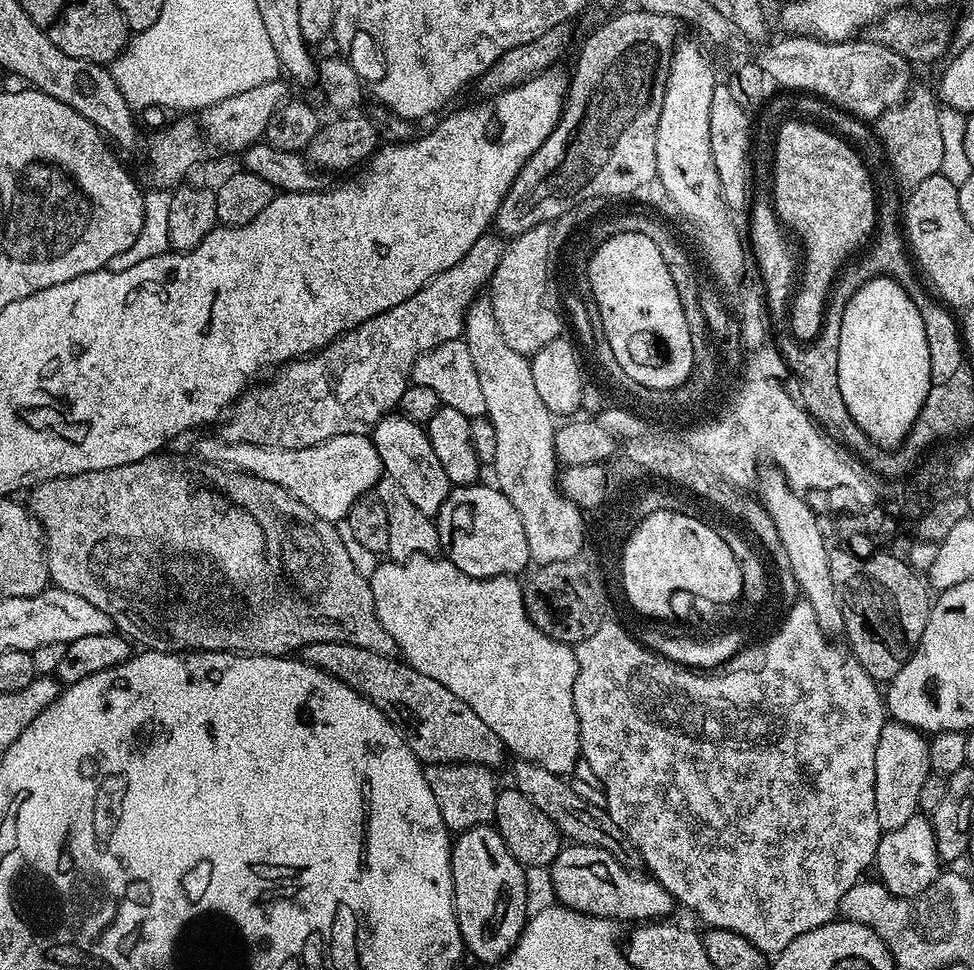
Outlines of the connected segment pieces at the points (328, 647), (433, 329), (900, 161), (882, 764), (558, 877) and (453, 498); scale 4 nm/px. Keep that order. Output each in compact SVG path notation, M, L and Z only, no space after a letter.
M314 642L310 646L299 649L299 659L310 666L321 668L326 674L346 682L355 692L361 692L402 734L402 738L410 746L410 750L425 765L430 764L483 764L485 768L495 769L506 757L504 743L458 698L458 694L450 694L442 682L434 682L434 678L426 678L418 670L414 670L403 659L374 654L374 650L362 650L362 646L350 646L346 642Z
M499 235L480 236L478 242L474 242L471 250L457 264L423 284L413 296L406 298L406 302L398 302L398 306L362 322L357 328L351 328L311 356L293 358L288 363L279 365L275 369L276 377L269 384L249 387L236 401L230 415L223 421L223 439L229 444L302 450L306 446L318 446L318 442L326 442L326 438L342 434L368 436L377 422L399 405L402 394L411 381L416 359L442 346L442 342L463 337L464 318L468 314L468 308L481 295L480 287L483 284L485 287L491 281L505 247L505 241Z
M913 87L908 95L890 111L876 117L874 127L884 152L888 155L888 164L892 172L911 190L918 182L937 175L942 166L942 133L938 126L938 114L941 105L935 91L928 88Z
M887 721L879 734L875 750L875 809L881 831L901 828L919 811L918 796L925 778L930 774L927 737L896 721Z
M569 843L561 847L546 875L552 879L552 892L557 896L553 897L577 914L613 922L660 922L671 917L674 907L671 894L651 875L636 876L640 874L623 868L606 850L594 846Z
M484 483L461 484L449 491L446 502L442 502L434 517L440 535L440 547L447 560L458 566L462 574L470 574L474 578L516 576L532 560L530 546L526 546L526 530L522 526L522 518L518 518L518 510L514 510L510 498L506 498L499 487Z

